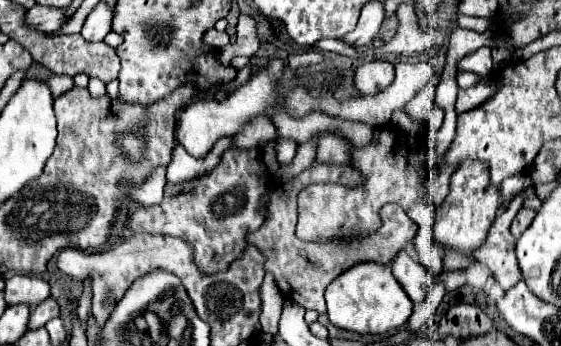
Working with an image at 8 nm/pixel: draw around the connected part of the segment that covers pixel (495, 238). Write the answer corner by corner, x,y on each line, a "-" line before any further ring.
530,185
520,192
518,198
508,206
508,210
496,216
496,220
492,222
492,228
488,230
488,238
484,246
480,246
480,250
476,250
474,254
476,262
486,264
492,276
500,282
504,290
510,290
522,278
516,262
516,254
514,254
516,238
510,234
510,224
522,207
523,199
536,196
533,188
534,186

